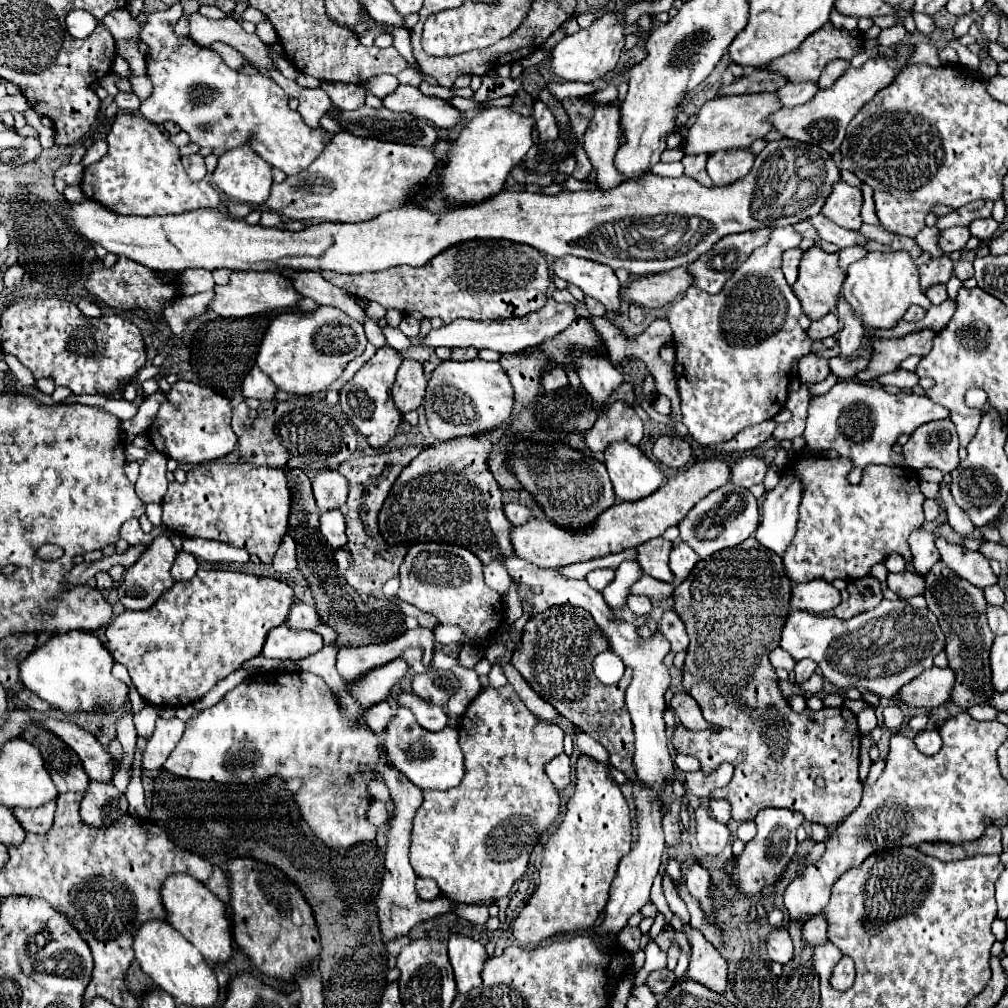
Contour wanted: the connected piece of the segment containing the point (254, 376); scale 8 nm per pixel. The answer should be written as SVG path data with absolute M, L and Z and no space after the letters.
M252 367L242 383L244 397L252 397L260 401L274 401L276 391L278 389L274 387L274 383L270 383L270 377L266 377L258 367Z

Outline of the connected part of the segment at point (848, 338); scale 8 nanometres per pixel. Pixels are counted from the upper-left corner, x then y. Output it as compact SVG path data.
M838 297L836 305L836 315L844 323L844 327L838 333L838 343L840 343L840 353L842 355L856 355L858 349L862 347L862 339L866 335L866 327L850 307L850 303L844 297Z

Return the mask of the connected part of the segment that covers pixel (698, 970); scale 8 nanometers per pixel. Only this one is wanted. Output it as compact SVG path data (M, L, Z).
M676 915L672 919L672 927L674 929L680 927L688 935L688 941L692 945L688 977L706 985L708 989L724 993L726 981L728 981L728 961L718 953L718 949L712 947L710 941L706 941L702 935L698 935L696 929L682 927L682 923Z

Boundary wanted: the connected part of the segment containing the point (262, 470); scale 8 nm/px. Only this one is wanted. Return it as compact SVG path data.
M208 461L194 465L186 473L186 481L172 481L168 493L162 499L162 523L182 537L202 537L212 541L222 541L232 547L242 547L250 555L256 555L262 563L270 563L282 535L288 531L288 511L290 511L290 489L282 469L272 467L252 467L248 463L226 463Z

